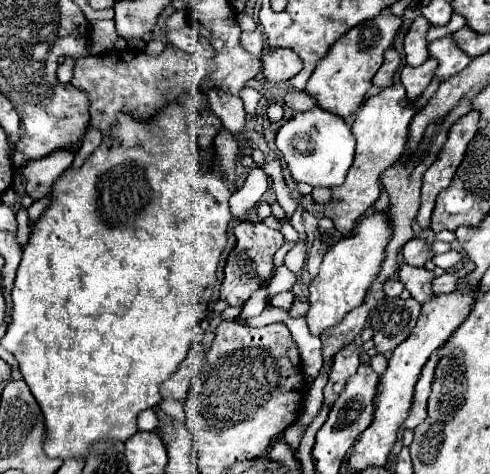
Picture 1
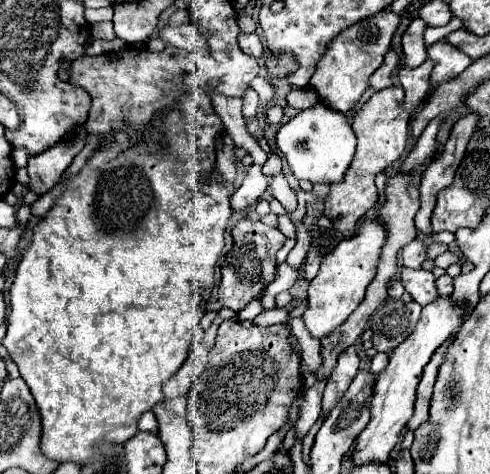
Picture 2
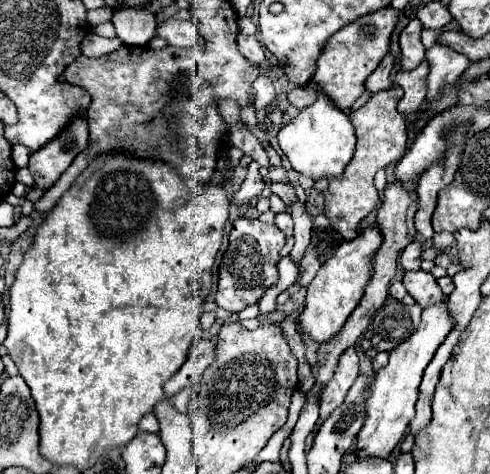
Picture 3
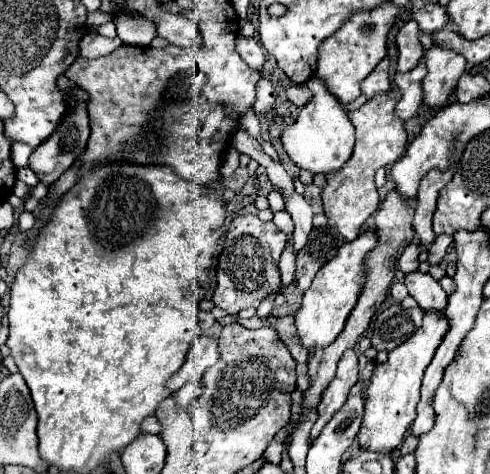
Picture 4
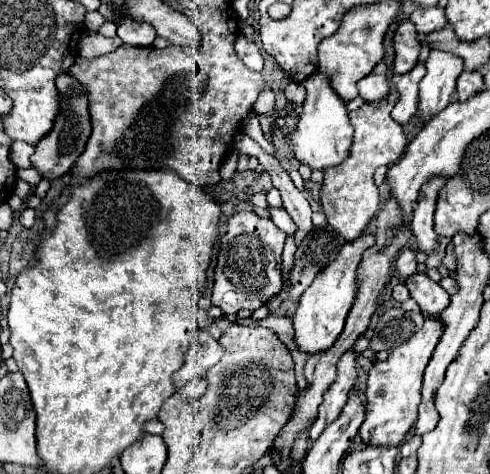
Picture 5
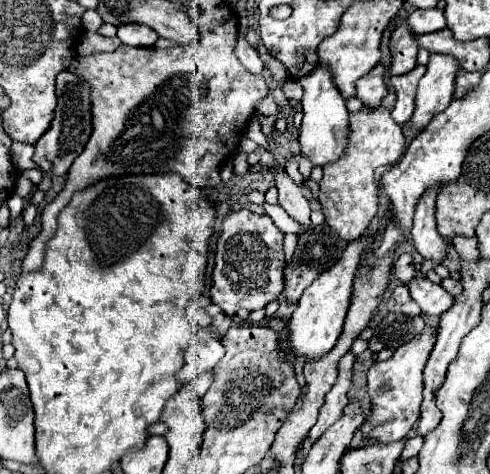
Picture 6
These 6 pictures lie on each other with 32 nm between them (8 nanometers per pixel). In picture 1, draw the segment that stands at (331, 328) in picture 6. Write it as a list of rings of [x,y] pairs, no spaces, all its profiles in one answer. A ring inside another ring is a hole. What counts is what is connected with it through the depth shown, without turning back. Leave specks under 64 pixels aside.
[[[384,212],[366,216],[356,232],[336,242],[324,256],[316,278],[310,284],[310,310],[306,314],[308,328],[312,334],[320,334],[332,324],[338,324],[352,308],[364,302],[370,284],[376,280],[384,262],[384,250],[392,240],[392,220]]]

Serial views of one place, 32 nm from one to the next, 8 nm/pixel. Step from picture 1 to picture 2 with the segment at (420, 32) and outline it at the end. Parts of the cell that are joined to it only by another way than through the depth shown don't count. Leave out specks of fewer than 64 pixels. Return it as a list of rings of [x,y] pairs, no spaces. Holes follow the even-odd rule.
[[[414,18],[402,36],[404,66],[408,68],[416,68],[428,58],[426,44],[424,44],[424,30],[426,30],[426,22],[422,18]]]

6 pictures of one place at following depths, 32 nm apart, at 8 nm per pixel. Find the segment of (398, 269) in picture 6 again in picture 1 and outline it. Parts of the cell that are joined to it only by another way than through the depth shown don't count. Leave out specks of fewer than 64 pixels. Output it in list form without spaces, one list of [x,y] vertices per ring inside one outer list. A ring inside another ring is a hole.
[[[412,238],[410,242],[406,242],[402,248],[402,254],[404,254],[406,264],[412,264],[412,266],[424,266],[428,260],[434,258],[430,244],[424,242],[422,238]]]

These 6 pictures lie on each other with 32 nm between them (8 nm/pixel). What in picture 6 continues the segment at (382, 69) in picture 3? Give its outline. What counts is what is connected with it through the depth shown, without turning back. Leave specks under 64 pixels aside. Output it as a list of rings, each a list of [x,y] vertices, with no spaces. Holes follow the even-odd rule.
[[[378,64],[376,68],[372,68],[366,76],[362,76],[356,82],[356,96],[364,102],[364,106],[378,106],[382,102],[382,98],[388,94],[388,86],[384,80],[384,72],[386,68],[382,64]]]

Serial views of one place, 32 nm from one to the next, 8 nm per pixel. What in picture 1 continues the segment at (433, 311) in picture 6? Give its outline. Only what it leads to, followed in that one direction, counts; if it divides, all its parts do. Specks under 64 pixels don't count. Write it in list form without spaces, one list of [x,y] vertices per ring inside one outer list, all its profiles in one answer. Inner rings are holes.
[[[402,262],[400,270],[398,270],[398,278],[404,284],[404,288],[412,294],[412,298],[416,298],[420,304],[432,298],[432,290],[430,290],[432,280],[434,280],[432,270],[410,266],[410,264]]]

